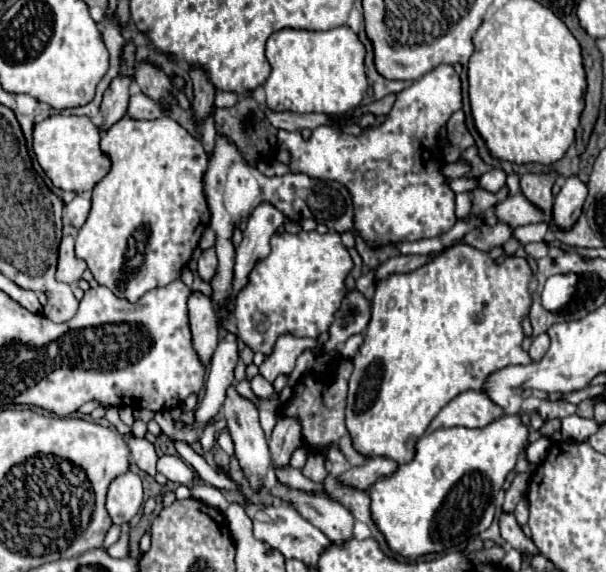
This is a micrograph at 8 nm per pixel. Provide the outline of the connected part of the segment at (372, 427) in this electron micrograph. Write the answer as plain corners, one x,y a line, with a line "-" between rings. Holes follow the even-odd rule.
465,242
455,244
443,252
439,252
435,258
431,258
427,264
423,264
421,268
409,272
409,274
397,274
397,276
389,276
387,280
383,280
381,284
377,284
375,288
375,296
373,296
373,308
371,308
371,322
365,330
365,342
359,348
359,352
353,358
355,370
351,374
349,380
349,396
347,396
347,430
351,432
353,438
353,446
357,452
365,454
365,456
389,456
393,458
397,464
405,464
413,458
413,444
423,436
425,428
429,426
429,422
433,420
433,416
437,416
437,412
449,402
453,400
453,396
467,392
467,390
481,390
485,378
503,368
503,366
511,366
511,364
529,364
531,358
529,354
521,348
523,342
523,328
521,322
523,318
529,314
531,308
531,292
529,292
529,282
533,280
533,272
527,264
525,258
519,256
511,256
509,262
495,262
489,252
477,250
-
483,314
483,320
477,320
477,316

